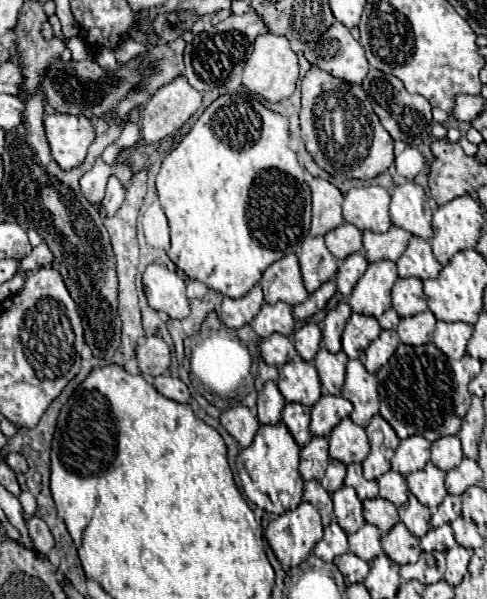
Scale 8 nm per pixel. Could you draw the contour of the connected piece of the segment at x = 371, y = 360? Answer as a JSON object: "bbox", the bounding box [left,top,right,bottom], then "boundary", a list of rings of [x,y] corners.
{"bbox":[364,329,400,373],"boundary":[[[388,329],[388,331],[382,331],[380,337],[376,341],[370,343],[370,347],[366,349],[366,359],[364,359],[364,365],[366,365],[366,371],[368,373],[376,373],[382,365],[388,363],[388,359],[394,355],[396,347],[398,347],[400,339],[398,339],[398,333],[396,329]]]}

